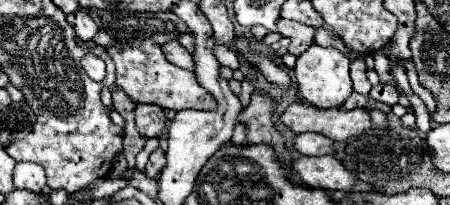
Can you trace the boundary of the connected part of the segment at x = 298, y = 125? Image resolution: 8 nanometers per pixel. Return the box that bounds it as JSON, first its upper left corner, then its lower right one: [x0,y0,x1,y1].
[282,100,370,140]

